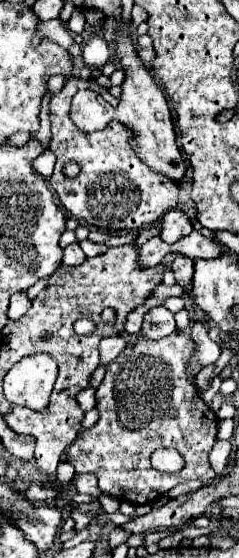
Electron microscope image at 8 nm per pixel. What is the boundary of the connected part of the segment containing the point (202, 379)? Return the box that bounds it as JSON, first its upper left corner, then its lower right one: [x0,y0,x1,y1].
[196,364,216,392]

